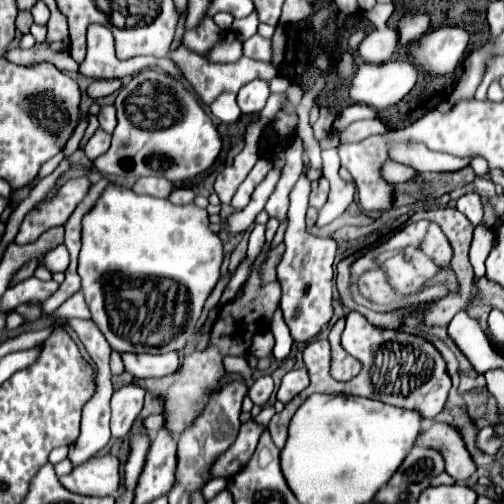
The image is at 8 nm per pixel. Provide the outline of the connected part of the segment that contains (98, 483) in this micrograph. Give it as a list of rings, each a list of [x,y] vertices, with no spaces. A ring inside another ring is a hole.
[[[112,454],[94,456],[88,464],[74,468],[70,474],[62,476],[60,482],[64,488],[84,496],[112,496],[118,492],[122,474],[120,474],[120,460]]]

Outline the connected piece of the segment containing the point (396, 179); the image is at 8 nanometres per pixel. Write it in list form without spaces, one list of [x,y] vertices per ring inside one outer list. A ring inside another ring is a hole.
[[[388,161],[382,167],[382,176],[392,183],[406,182],[417,176],[417,171],[407,165]]]

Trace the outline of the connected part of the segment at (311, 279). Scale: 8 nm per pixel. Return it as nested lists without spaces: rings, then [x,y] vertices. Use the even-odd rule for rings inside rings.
[[[302,174],[290,192],[290,210],[288,210],[290,224],[284,236],[286,252],[282,256],[282,262],[278,264],[278,280],[282,284],[280,306],[282,306],[284,322],[288,324],[290,334],[296,342],[308,342],[332,318],[332,276],[334,276],[332,264],[336,254],[336,242],[308,234],[304,224],[308,210],[308,194],[310,194],[310,182]]]

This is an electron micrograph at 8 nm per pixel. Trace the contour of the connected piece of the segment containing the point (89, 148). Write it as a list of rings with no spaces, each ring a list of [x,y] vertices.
[[[96,130],[94,132],[94,136],[86,142],[86,146],[84,146],[84,152],[86,152],[86,156],[88,156],[88,160],[94,160],[94,158],[98,158],[100,154],[104,154],[108,148],[110,148],[110,134],[108,132],[104,132],[104,130]]]

